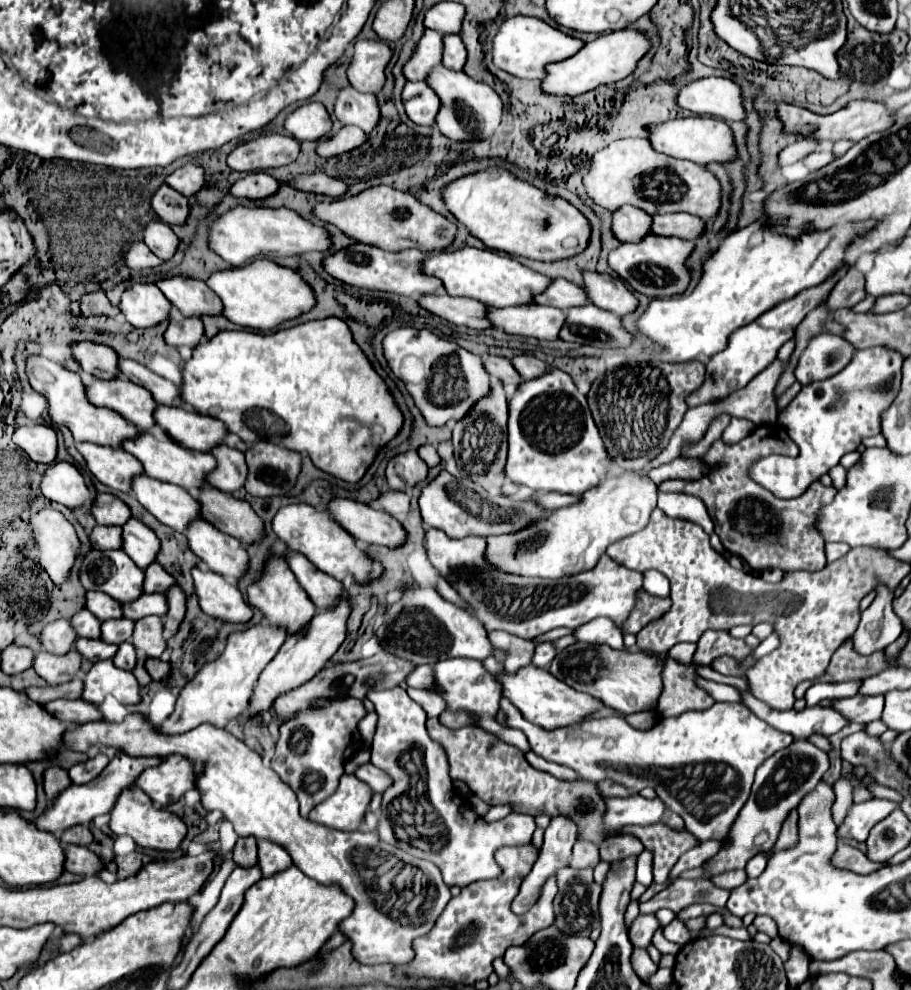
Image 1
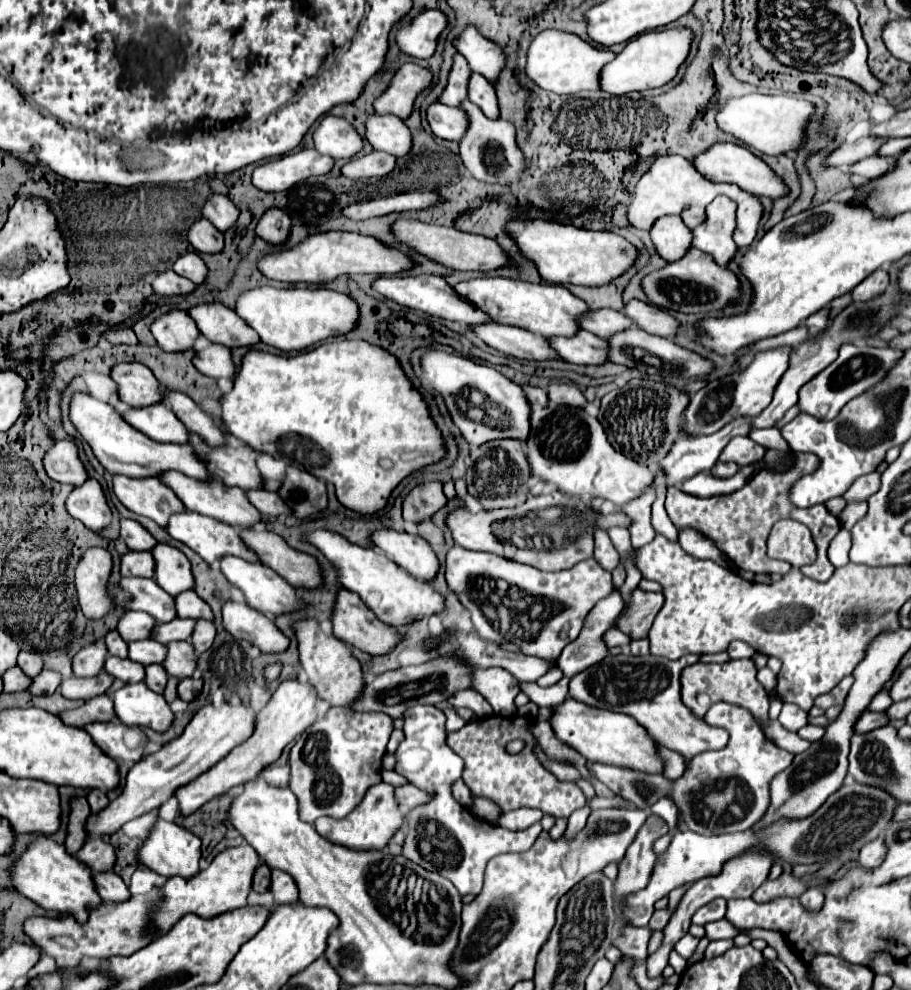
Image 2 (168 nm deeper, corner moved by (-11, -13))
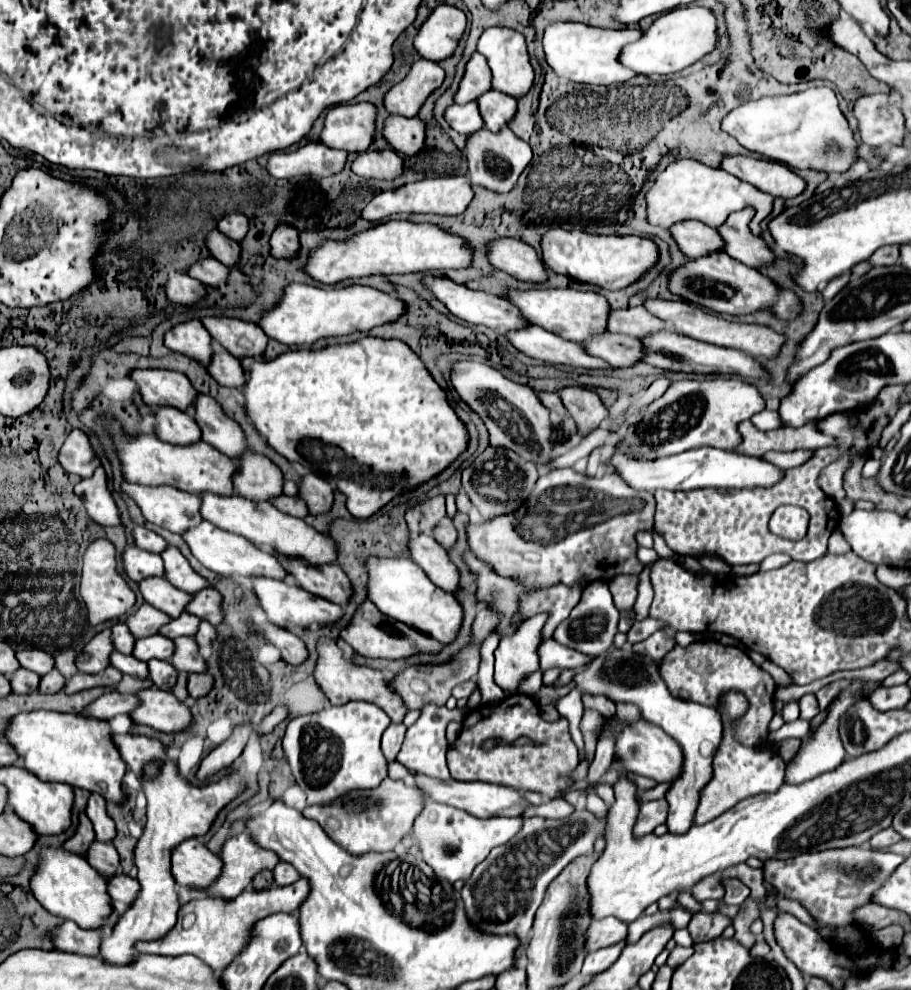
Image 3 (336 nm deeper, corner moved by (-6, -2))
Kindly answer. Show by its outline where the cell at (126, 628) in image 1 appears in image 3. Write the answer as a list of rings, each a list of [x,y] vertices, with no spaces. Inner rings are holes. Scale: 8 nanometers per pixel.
[[[164,635],[138,639],[134,647],[134,657],[140,661],[150,661],[150,659],[170,661],[172,655],[174,655],[174,641],[166,639]]]

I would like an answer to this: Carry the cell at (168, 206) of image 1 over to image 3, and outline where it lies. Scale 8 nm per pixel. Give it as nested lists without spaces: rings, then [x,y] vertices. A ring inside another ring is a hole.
[[[214,229],[208,235],[206,243],[208,243],[212,257],[218,259],[220,263],[224,263],[226,267],[234,267],[240,261],[240,245],[234,243],[232,239],[226,239],[218,229]]]

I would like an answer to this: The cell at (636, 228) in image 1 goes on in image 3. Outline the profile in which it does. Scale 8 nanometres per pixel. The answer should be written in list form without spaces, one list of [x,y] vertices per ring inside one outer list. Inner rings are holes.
[[[700,221],[676,223],[676,227],[672,227],[670,233],[678,241],[684,255],[688,255],[692,259],[704,257],[710,253],[720,253],[726,247],[726,241],[722,239],[722,235],[716,229],[712,229]]]

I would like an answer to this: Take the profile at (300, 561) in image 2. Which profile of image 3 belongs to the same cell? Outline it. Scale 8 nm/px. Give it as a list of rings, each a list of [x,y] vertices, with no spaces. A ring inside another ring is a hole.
[[[278,557],[278,559],[286,567],[286,571],[298,581],[298,585],[308,593],[314,593],[342,607],[348,605],[354,589],[350,579],[338,565],[322,565],[320,569],[298,559],[288,559],[288,557]]]

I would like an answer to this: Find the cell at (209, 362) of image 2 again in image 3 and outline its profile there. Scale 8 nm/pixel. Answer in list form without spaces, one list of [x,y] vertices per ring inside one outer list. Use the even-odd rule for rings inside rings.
[[[216,351],[212,357],[212,363],[208,367],[208,373],[220,383],[222,387],[230,389],[244,389],[246,385],[246,373],[238,359],[230,357],[228,351]]]

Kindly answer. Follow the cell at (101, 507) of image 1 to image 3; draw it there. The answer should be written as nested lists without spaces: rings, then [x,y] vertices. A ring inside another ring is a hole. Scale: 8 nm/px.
[[[136,525],[136,529],[134,529],[134,539],[140,549],[150,551],[150,553],[158,553],[158,555],[162,551],[166,551],[166,547],[168,547],[168,543],[160,535],[156,535],[154,531],[148,531],[146,527],[140,527],[140,525]]]

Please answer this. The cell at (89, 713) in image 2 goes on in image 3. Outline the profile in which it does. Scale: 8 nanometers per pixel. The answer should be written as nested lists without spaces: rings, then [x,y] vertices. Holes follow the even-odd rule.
[[[106,693],[106,695],[98,697],[94,703],[90,703],[90,707],[84,711],[84,715],[110,721],[110,719],[112,719],[114,715],[118,715],[118,713],[130,715],[136,707],[138,707],[138,697],[136,697],[136,695]]]

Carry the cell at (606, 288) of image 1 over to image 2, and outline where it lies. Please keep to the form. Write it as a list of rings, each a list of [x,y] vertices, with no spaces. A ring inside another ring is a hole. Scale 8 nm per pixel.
[[[629,300],[623,310],[627,318],[631,318],[641,330],[657,336],[671,336],[677,330],[677,320],[671,318],[663,308],[653,304],[645,304],[641,300]]]

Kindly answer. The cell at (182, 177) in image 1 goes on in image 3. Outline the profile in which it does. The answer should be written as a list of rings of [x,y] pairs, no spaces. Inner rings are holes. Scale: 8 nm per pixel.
[[[226,215],[220,223],[218,223],[218,231],[222,231],[228,239],[234,239],[236,243],[240,243],[246,233],[248,233],[248,219],[244,215]]]

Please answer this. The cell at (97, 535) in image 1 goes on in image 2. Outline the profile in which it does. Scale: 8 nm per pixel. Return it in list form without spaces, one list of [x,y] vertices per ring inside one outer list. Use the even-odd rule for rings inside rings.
[[[127,552],[121,556],[121,576],[141,576],[151,578],[155,562],[151,552]]]

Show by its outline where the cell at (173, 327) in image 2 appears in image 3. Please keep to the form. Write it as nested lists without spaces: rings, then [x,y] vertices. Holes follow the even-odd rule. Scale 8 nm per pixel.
[[[192,319],[188,323],[176,325],[174,329],[170,329],[164,337],[164,345],[172,351],[178,351],[198,363],[202,363],[204,367],[210,365],[212,361],[212,337],[210,333],[206,333],[204,325],[198,319]]]

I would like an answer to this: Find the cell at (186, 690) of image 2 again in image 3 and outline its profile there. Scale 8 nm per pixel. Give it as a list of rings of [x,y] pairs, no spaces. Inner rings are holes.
[[[198,673],[188,677],[188,691],[190,691],[190,697],[194,699],[208,695],[212,687],[214,687],[214,679],[208,673]]]

